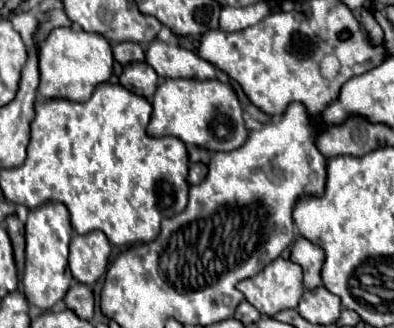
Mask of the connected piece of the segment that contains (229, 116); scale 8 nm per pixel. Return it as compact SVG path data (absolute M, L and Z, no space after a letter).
M164 79L156 89L152 107L152 119L146 129L152 137L172 135L206 151L234 151L242 147L248 137L238 97L218 79Z

